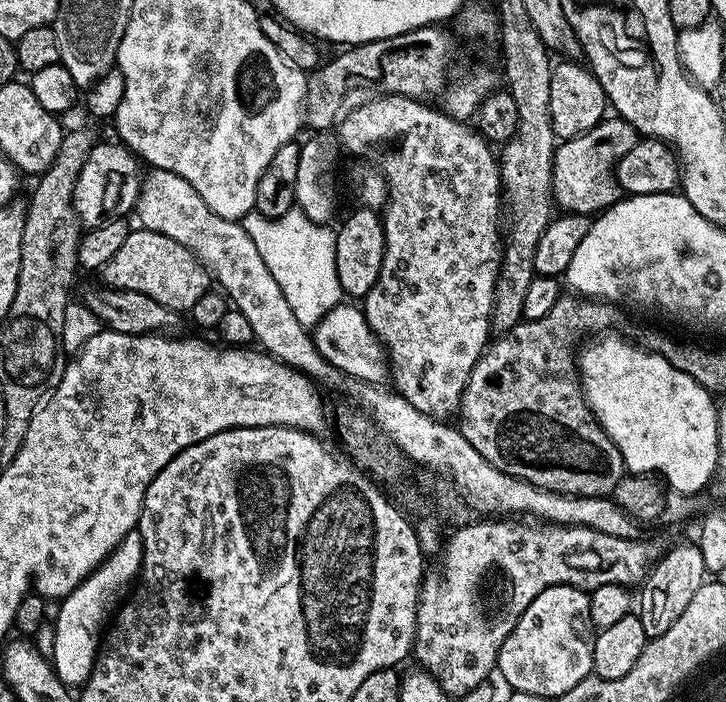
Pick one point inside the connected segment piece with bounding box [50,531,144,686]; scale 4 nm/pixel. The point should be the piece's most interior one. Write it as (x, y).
(81, 622)

